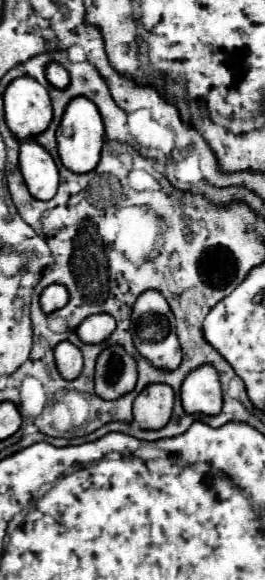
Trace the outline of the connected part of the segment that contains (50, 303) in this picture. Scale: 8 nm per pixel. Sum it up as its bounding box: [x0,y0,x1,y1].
[39,284,69,314]

